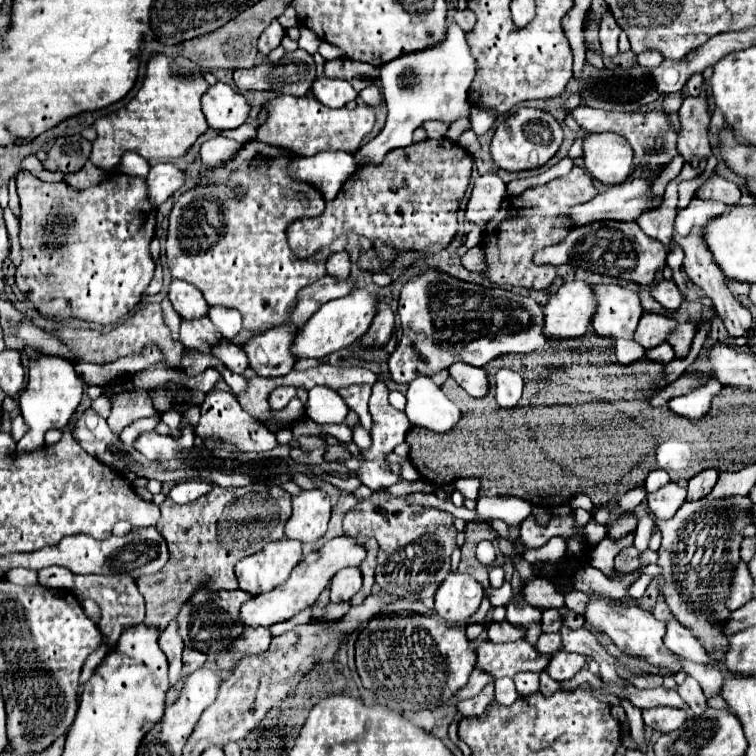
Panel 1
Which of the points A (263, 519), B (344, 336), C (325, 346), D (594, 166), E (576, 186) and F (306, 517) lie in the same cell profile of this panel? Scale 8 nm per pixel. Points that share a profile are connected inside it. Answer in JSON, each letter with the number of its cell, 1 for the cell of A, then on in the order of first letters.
{"A":1,"B":2,"C":2,"D":3,"E":4,"F":5}

